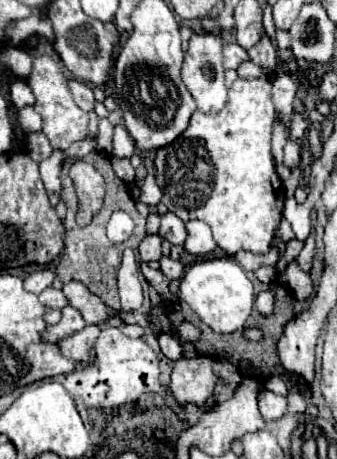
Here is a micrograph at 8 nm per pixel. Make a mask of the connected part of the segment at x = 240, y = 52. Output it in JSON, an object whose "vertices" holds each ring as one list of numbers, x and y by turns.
{"vertices":[[226,44,222,54,224,54,224,70,236,70,238,64,248,58,246,50,240,48,238,44]]}

